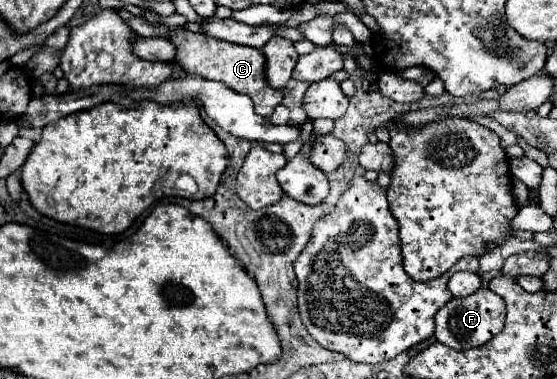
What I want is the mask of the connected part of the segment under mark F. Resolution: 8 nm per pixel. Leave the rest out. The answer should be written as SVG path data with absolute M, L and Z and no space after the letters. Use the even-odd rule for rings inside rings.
M478 289L476 293L462 297L462 299L450 299L438 313L436 313L436 331L434 337L458 351L480 347L482 343L490 341L494 335L498 335L504 327L504 315L506 305L500 295L496 295L490 289Z

